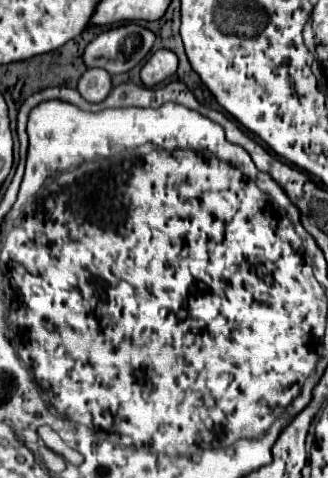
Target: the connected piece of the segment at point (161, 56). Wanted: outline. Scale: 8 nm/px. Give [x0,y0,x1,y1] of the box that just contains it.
[140,49,178,87]

